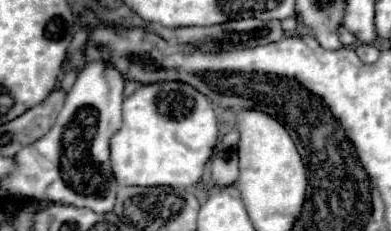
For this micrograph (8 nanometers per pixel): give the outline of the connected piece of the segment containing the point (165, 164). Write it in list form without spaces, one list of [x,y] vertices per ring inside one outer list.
[[[158,81],[140,85],[130,97],[124,99],[124,123],[112,135],[110,141],[110,165],[120,185],[168,185],[168,187],[190,187],[200,181],[204,165],[210,159],[218,141],[218,123],[214,109],[198,89],[184,85],[182,81]]]

